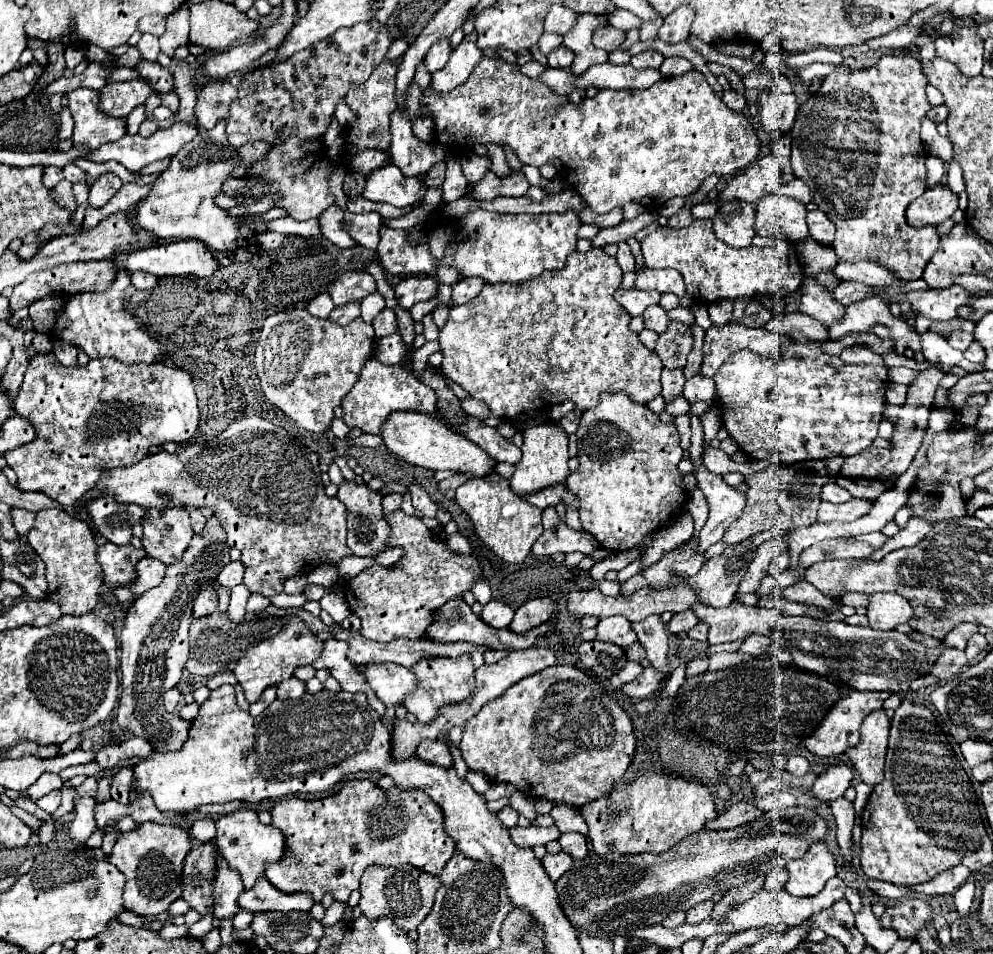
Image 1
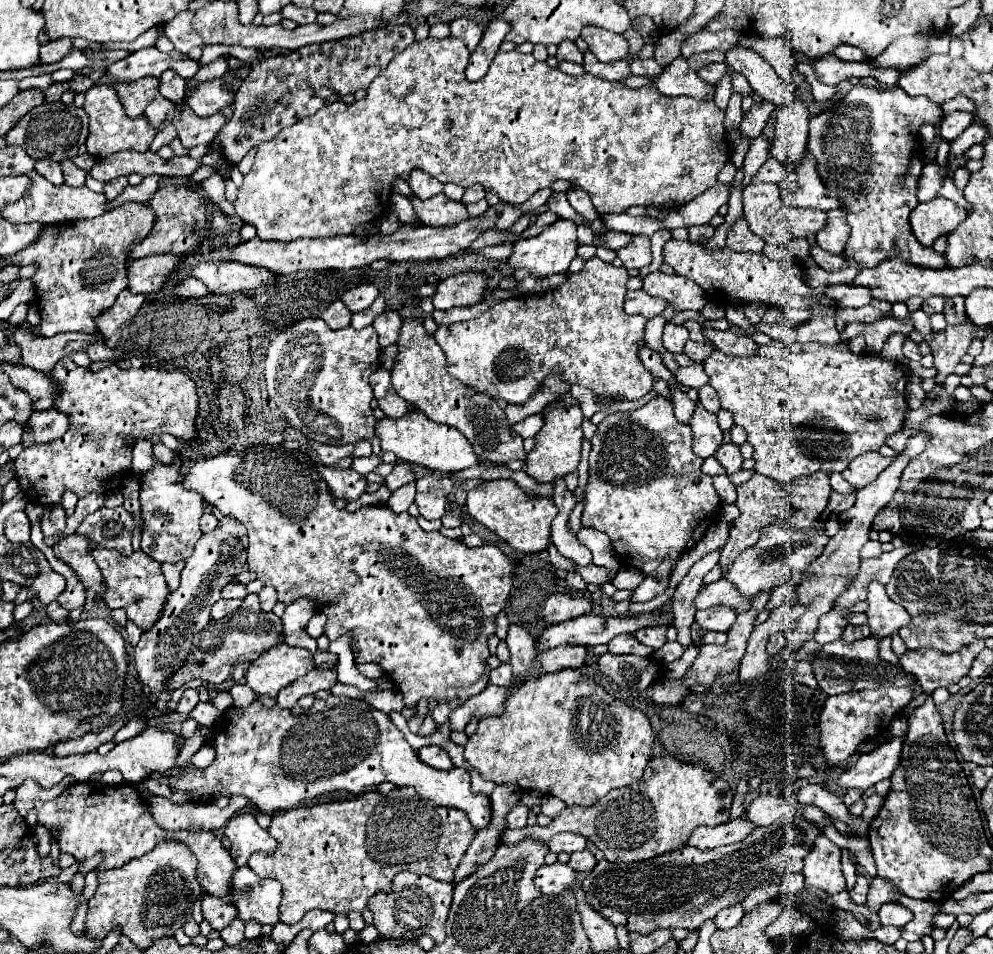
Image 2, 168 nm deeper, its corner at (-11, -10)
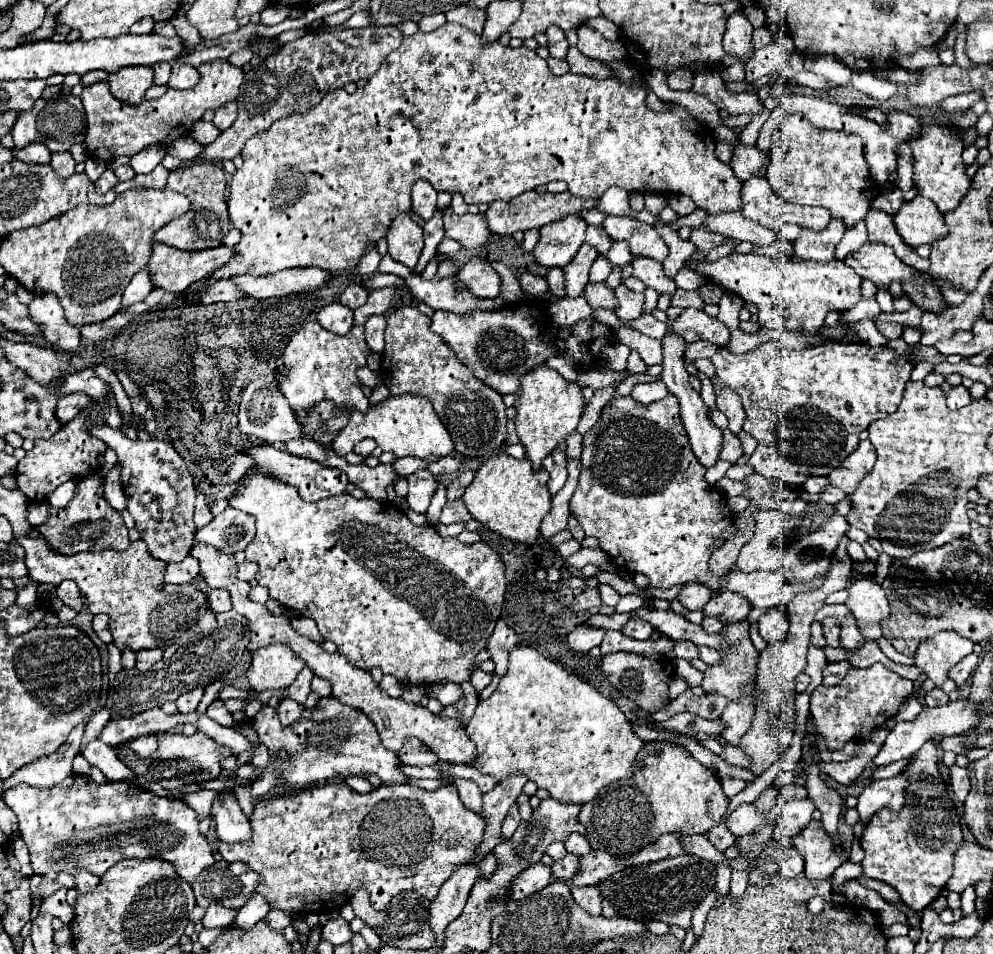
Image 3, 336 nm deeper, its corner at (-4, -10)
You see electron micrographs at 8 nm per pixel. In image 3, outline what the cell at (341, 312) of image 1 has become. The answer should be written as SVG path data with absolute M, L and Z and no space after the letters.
M379 288L379 290L371 290L367 302L355 310L355 324L363 326L365 320L373 314L383 314L389 304L391 304L391 296L393 296L395 288Z

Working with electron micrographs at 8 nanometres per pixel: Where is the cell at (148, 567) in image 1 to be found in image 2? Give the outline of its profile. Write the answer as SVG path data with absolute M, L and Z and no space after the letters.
M178 562L178 564L164 564L164 566L162 566L162 574L164 574L168 586L172 588L172 592L180 586L180 572L182 572L182 568L184 568L184 562Z

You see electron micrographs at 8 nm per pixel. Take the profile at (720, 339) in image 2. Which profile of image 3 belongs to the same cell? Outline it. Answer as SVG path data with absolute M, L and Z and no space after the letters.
M685 308L681 316L671 324L673 332L681 334L687 342L707 340L717 346L727 346L731 332L725 324L721 324L717 318L707 316L703 310Z

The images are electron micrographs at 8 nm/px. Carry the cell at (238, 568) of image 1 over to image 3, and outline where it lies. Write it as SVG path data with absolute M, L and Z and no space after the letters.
M243 562L241 566L239 566L239 572L237 572L237 578L239 580L245 580L245 582L249 582L249 580L253 580L255 578L255 574L257 574L257 564L253 564L253 562Z

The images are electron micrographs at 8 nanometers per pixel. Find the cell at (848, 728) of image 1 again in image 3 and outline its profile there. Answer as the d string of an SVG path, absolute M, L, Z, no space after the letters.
M873 664L869 668L851 668L837 686L817 686L811 694L811 716L817 734L825 740L829 750L839 750L849 740L859 740L871 730L879 728L893 718L899 706L913 692L913 682L887 670L883 664Z

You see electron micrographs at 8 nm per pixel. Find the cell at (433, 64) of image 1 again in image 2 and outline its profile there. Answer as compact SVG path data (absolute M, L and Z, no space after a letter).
M456 18L454 22L452 22L452 26L450 26L450 36L460 36L466 44L468 44L468 48L470 48L470 52L478 46L478 42L480 42L480 38L482 38L482 28L480 28L480 24L476 22L476 20L472 20L472 18Z

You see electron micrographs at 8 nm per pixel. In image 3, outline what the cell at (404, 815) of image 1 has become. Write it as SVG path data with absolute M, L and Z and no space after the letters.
M325 784L293 796L261 800L249 822L253 840L249 844L219 842L219 852L227 862L245 862L251 870L259 872L263 882L257 886L257 892L267 900L271 910L283 910L291 916L341 908L357 890L367 890L371 906L377 910L383 910L403 890L415 890L427 900L435 900L441 884L459 864L477 862L481 878L489 878L497 864L493 852L483 858L475 856L485 822L479 814L465 808L455 784L437 790L381 786L369 794L359 794L345 784Z

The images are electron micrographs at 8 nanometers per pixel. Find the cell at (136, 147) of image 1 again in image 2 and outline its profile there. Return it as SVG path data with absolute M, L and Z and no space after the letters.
M184 102L178 104L176 118L173 120L178 136L186 148L194 148L198 144L210 144L214 140L216 132L224 124L226 124L226 116L214 114L210 118L200 118Z

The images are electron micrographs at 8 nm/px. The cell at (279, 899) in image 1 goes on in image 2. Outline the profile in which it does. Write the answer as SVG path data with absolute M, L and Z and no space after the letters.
M242 866L234 872L232 904L238 908L238 918L242 922L254 918L260 924L278 924L280 898L280 882L272 878L260 878L248 866Z

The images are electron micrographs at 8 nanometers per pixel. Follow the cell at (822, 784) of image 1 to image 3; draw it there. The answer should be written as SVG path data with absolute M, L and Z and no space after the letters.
M957 700L957 702L949 702L945 706L939 708L923 708L921 714L911 720L911 722L899 722L887 736L885 744L881 746L879 754L871 760L875 766L887 766L893 762L899 762L903 758L907 758L909 754L917 752L917 748L921 748L925 744L925 740L929 738L937 738L937 736L955 736L961 732L967 732L969 728L973 728L973 724L977 724L977 708L973 708L973 704L969 704L967 700Z

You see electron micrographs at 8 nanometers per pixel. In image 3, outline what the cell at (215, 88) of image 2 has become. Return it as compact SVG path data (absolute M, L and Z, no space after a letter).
M177 64L177 68L173 68L171 78L169 78L169 88L177 88L177 90L189 90L195 88L201 80L201 74L195 68L189 68L187 64Z

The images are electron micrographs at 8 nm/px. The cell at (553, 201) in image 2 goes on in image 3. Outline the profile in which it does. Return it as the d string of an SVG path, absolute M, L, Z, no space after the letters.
M609 216L603 222L605 232L613 242L627 242L631 256L643 256L657 262L663 262L667 256L667 246L657 236L653 226L633 220L633 218L615 218Z

